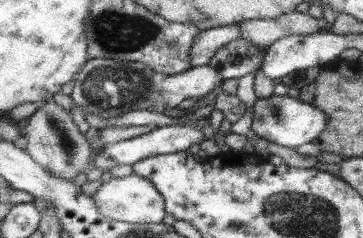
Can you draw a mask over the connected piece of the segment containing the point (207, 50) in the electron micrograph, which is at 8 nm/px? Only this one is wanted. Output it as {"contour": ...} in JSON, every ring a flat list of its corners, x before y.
{"contour":[[238,24,209,28,199,32,192,47,188,49,188,60,191,61,191,66,208,65,209,60,219,48,237,40,238,37]]}

